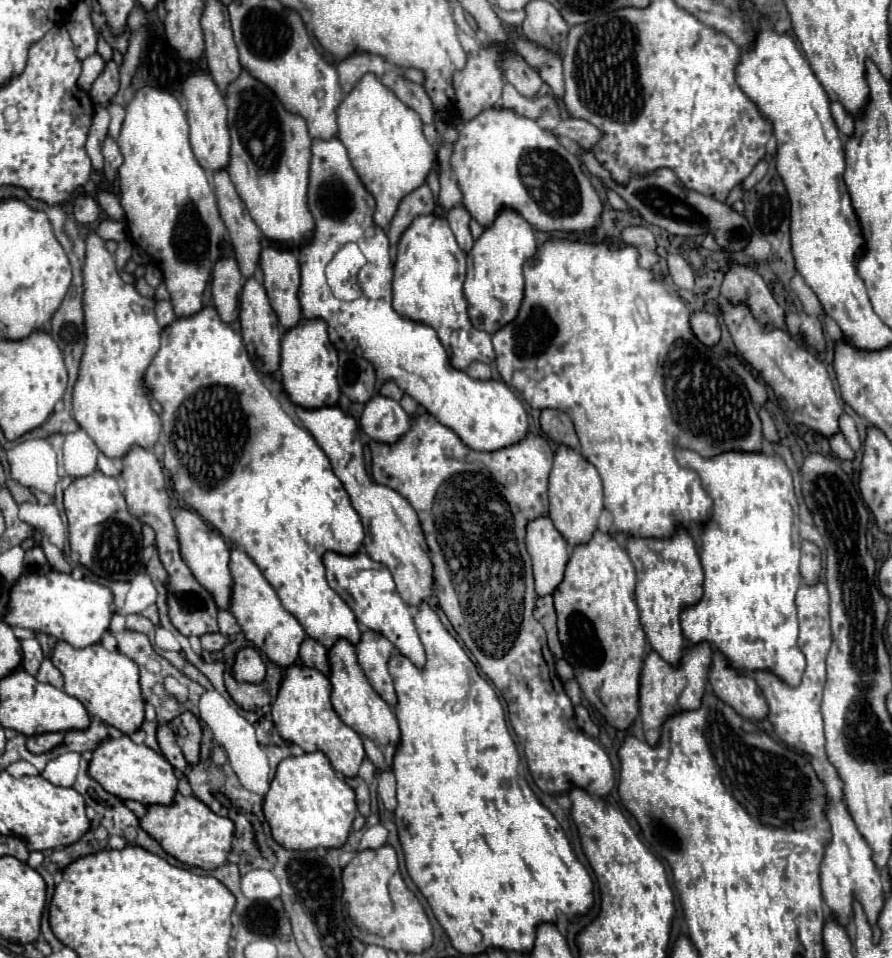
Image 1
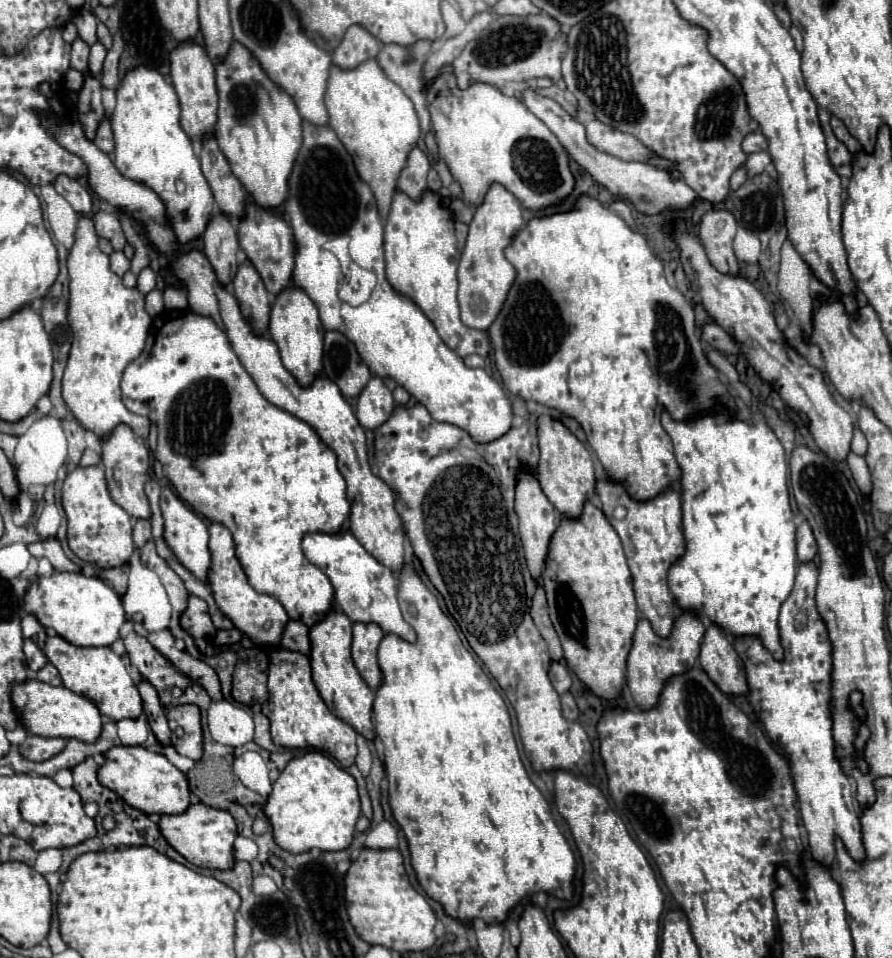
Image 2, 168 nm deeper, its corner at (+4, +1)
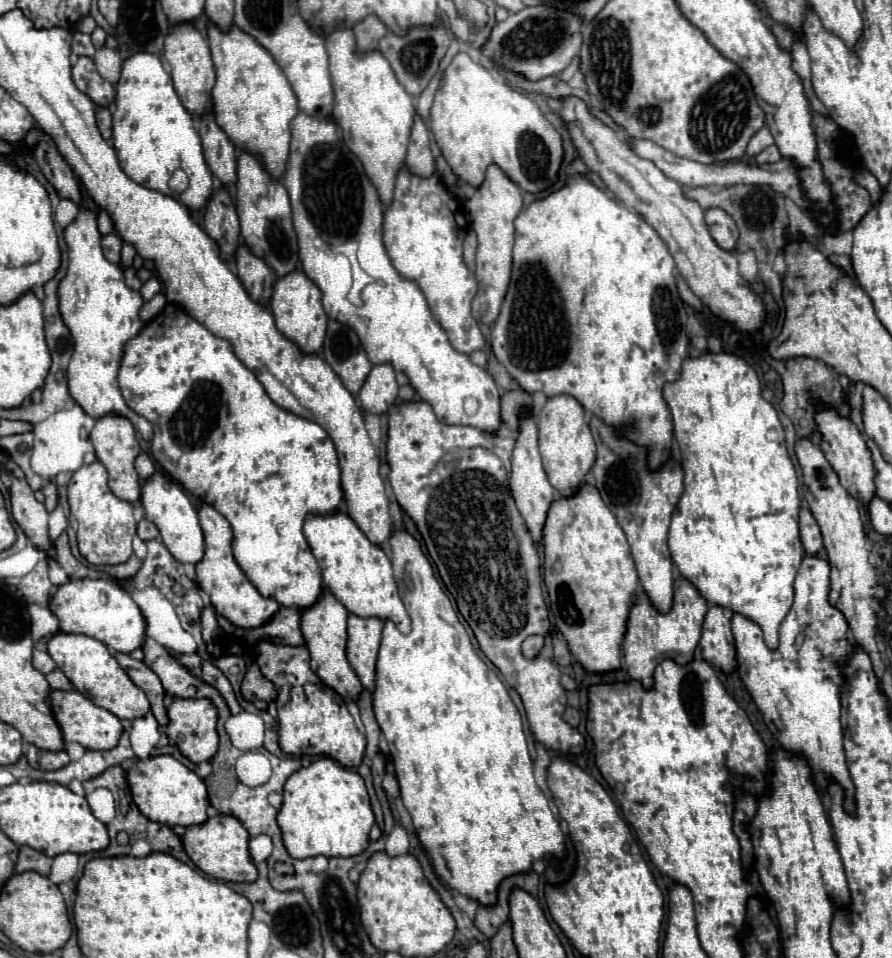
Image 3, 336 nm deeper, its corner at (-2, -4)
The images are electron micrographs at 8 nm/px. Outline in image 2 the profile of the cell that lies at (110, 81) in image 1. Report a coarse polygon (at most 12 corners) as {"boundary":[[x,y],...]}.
{"boundary":[[96,42],[90,48],[90,72],[102,70],[106,48]]}

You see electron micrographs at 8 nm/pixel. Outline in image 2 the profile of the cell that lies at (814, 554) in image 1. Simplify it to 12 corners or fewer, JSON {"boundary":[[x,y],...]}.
{"boundary":[[808,522],[798,526],[798,560],[808,562],[818,546]]}

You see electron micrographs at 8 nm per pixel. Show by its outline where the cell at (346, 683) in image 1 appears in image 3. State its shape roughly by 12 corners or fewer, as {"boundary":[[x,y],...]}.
{"boundary":[[324,591],[302,615],[312,671],[346,703],[364,687],[346,657],[346,607]]}

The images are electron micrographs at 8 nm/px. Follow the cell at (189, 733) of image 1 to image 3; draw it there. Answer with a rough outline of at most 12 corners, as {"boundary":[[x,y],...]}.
{"boundary":[[174,699],[166,735],[192,763],[218,749],[208,699]]}

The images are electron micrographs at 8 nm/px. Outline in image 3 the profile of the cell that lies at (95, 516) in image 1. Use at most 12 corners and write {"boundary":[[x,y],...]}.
{"boundary":[[102,463],[68,483],[78,549],[90,565],[132,555],[132,505]]}

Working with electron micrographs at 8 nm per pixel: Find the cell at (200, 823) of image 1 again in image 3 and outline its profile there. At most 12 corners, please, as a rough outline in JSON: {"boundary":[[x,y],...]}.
{"boundary":[[232,815],[186,827],[192,863],[220,881],[254,881],[248,831]]}

